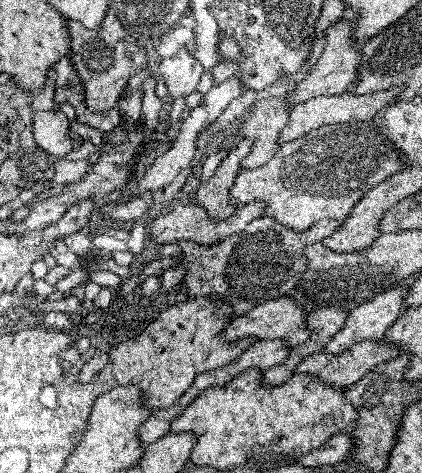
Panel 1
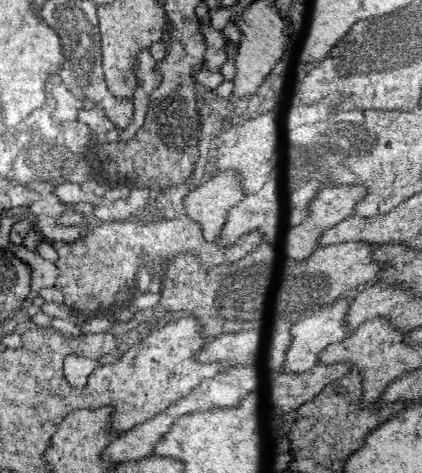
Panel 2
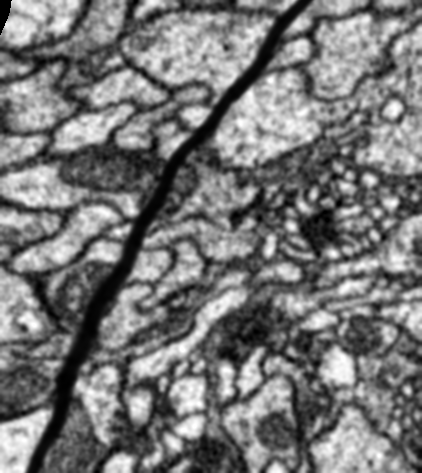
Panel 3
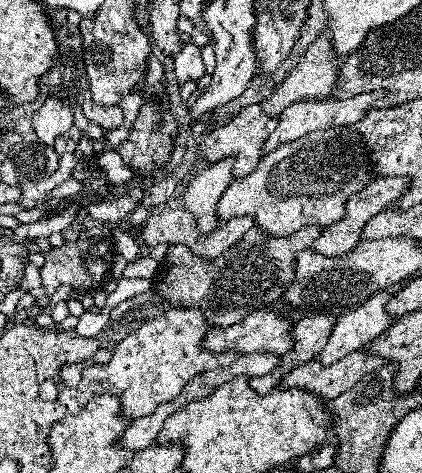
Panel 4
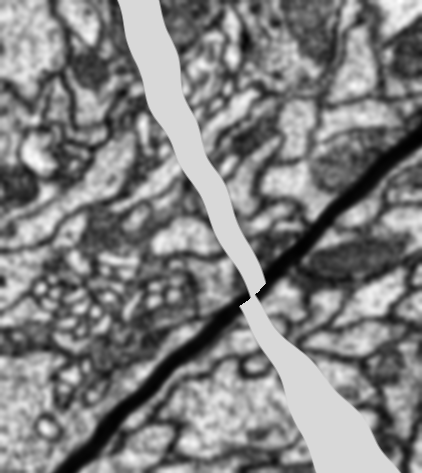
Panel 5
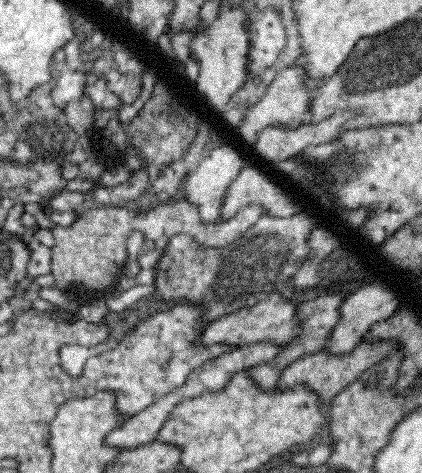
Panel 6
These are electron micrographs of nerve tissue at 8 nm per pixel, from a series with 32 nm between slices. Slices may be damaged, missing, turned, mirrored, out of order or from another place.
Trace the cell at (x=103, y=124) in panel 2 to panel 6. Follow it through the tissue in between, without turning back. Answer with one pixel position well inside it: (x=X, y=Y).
(x=97, y=92)

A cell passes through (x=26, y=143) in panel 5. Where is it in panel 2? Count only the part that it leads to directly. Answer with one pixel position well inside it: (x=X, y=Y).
(x=67, y=110)

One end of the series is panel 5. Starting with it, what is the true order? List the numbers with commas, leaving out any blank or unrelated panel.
5, 1, 3, 4, 6, 2

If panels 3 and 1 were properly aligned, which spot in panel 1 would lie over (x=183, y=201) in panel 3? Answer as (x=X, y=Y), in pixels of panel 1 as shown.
(x=228, y=260)

